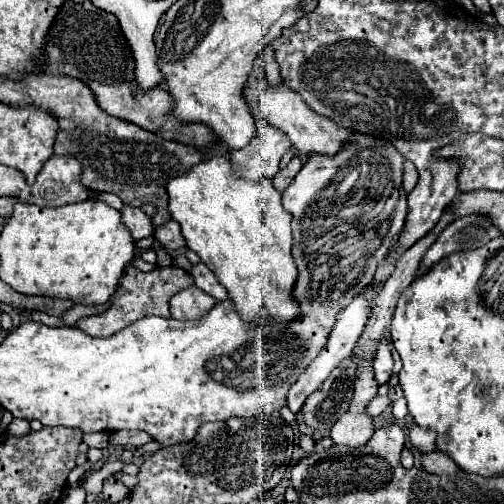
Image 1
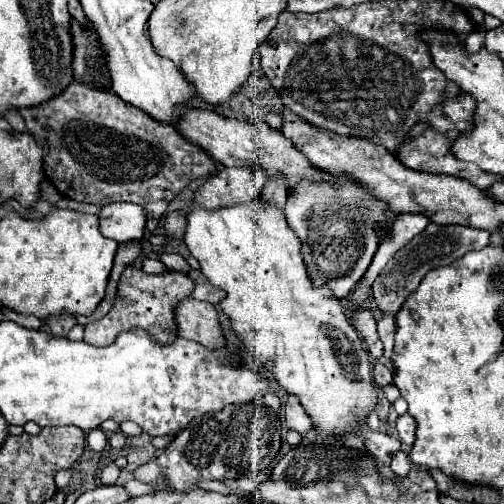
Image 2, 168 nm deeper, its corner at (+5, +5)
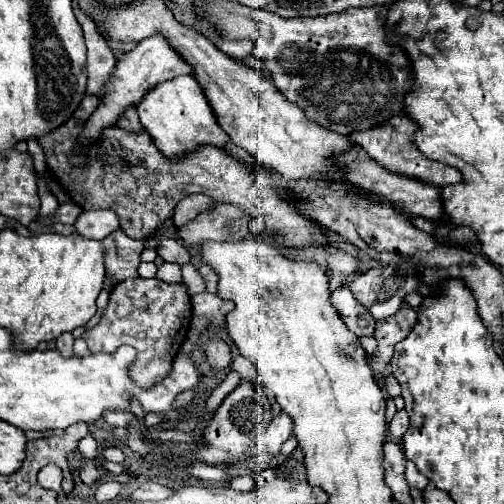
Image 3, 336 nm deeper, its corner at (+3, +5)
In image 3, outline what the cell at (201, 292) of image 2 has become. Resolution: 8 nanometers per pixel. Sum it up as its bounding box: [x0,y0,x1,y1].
[191,292,233,324]

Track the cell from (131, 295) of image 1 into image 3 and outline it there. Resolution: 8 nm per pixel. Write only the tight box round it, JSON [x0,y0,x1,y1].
[83,278,191,388]

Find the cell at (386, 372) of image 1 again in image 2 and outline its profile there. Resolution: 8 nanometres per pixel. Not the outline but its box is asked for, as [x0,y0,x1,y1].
[349,308,383,360]

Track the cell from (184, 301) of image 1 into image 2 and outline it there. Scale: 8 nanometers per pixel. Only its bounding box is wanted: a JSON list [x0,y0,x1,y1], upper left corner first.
[177,298,225,350]

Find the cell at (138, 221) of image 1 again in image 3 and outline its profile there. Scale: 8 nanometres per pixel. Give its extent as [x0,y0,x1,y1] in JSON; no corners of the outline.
[75,208,121,240]

